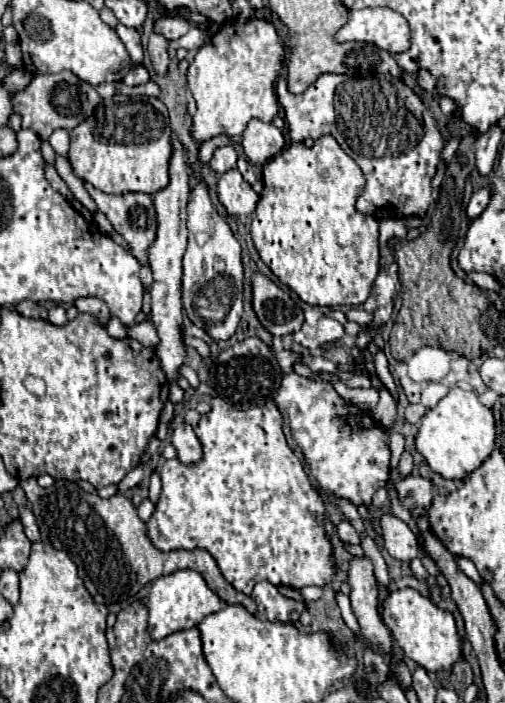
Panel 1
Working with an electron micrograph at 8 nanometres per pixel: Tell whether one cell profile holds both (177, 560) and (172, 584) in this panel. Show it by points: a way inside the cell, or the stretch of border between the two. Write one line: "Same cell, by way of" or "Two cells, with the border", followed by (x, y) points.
Two cells, with the border (151, 584), (158, 577), (171, 575), (176, 571), (186, 569), (198, 571), (208, 584), (208, 587), (218, 595), (224, 604)

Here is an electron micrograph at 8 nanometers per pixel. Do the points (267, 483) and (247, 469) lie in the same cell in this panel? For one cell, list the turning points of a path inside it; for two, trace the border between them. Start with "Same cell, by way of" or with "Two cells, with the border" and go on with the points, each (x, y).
Same cell, by way of (257, 468)

